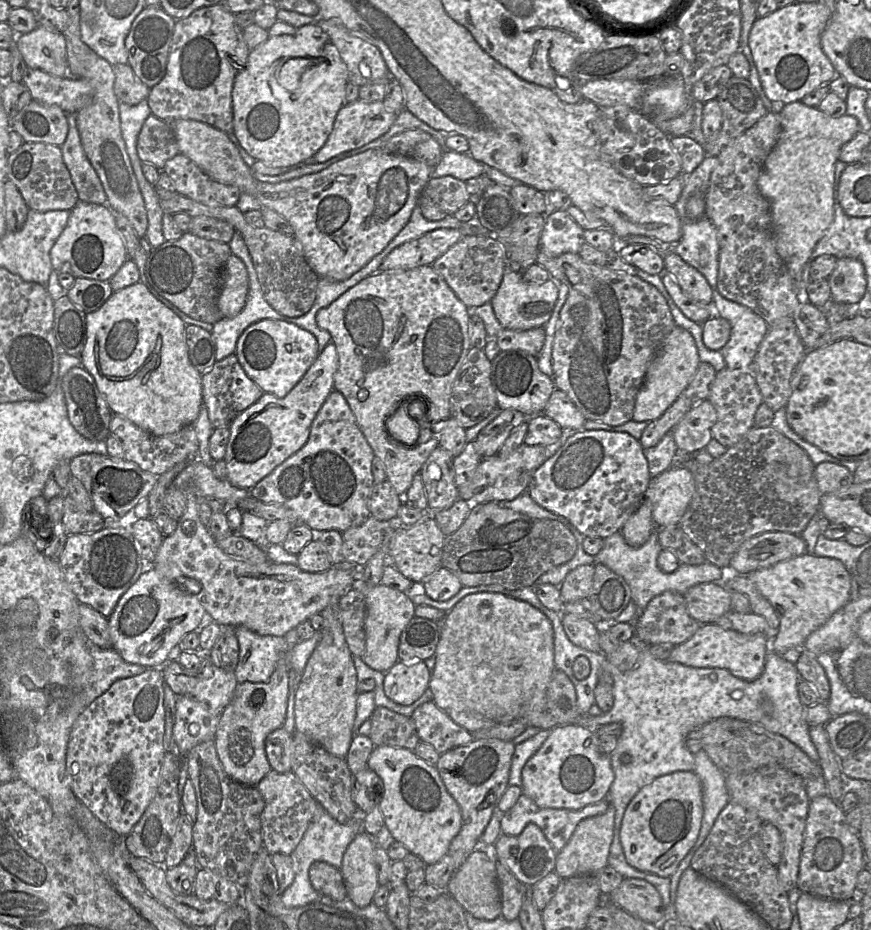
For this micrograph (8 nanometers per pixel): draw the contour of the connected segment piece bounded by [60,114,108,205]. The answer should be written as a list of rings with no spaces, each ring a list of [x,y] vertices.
[[[66,114],[68,135],[60,146],[62,156],[79,196],[79,202],[108,205],[103,184],[82,145],[75,114]]]

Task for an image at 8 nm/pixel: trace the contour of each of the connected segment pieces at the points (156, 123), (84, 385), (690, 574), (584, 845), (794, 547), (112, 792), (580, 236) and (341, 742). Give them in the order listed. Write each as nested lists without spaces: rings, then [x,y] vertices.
[[[151,114],[144,122],[137,143],[138,156],[159,170],[179,154],[179,147],[170,122]]]
[[[73,367],[62,378],[68,417],[73,427],[91,441],[109,437],[113,412],[84,367]]]
[[[657,529],[653,530],[649,539],[641,547],[629,546],[621,531],[618,531],[604,539],[603,548],[594,556],[595,563],[600,563],[620,575],[629,585],[631,590],[631,601],[636,605],[636,615],[633,621],[637,620],[648,603],[655,597],[666,591],[685,594],[685,592],[700,583],[718,583],[722,578],[722,570],[718,566],[705,562],[700,565],[680,564],[678,569],[672,573],[662,572],[657,565],[657,558],[663,547],[658,540]]]
[[[609,804],[604,813],[585,818],[578,823],[568,843],[557,854],[555,872],[561,879],[594,874],[608,865],[608,854],[614,835],[614,819],[615,809]]]
[[[769,531],[743,542],[732,557],[729,567],[737,574],[749,575],[806,552],[806,542],[800,534]]]
[[[162,667],[115,681],[79,715],[66,749],[66,777],[80,803],[117,836],[125,838],[154,798],[164,755]]]
[[[549,211],[540,237],[540,250],[550,257],[577,253],[585,243],[584,230],[566,212]]]
[[[339,603],[328,605],[320,614],[324,618],[322,639],[312,652],[297,688],[295,731],[304,734],[331,755],[345,758],[354,737],[357,673],[353,655],[345,640]]]

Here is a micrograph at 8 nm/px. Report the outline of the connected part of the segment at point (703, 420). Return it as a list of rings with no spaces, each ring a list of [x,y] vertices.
[[[705,399],[695,405],[671,430],[680,452],[704,449],[713,438],[711,428],[717,419],[711,402]]]

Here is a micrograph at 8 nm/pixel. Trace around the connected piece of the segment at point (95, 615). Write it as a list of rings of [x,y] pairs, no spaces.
[[[79,604],[78,623],[88,640],[104,649],[112,649],[108,618],[94,608]]]

